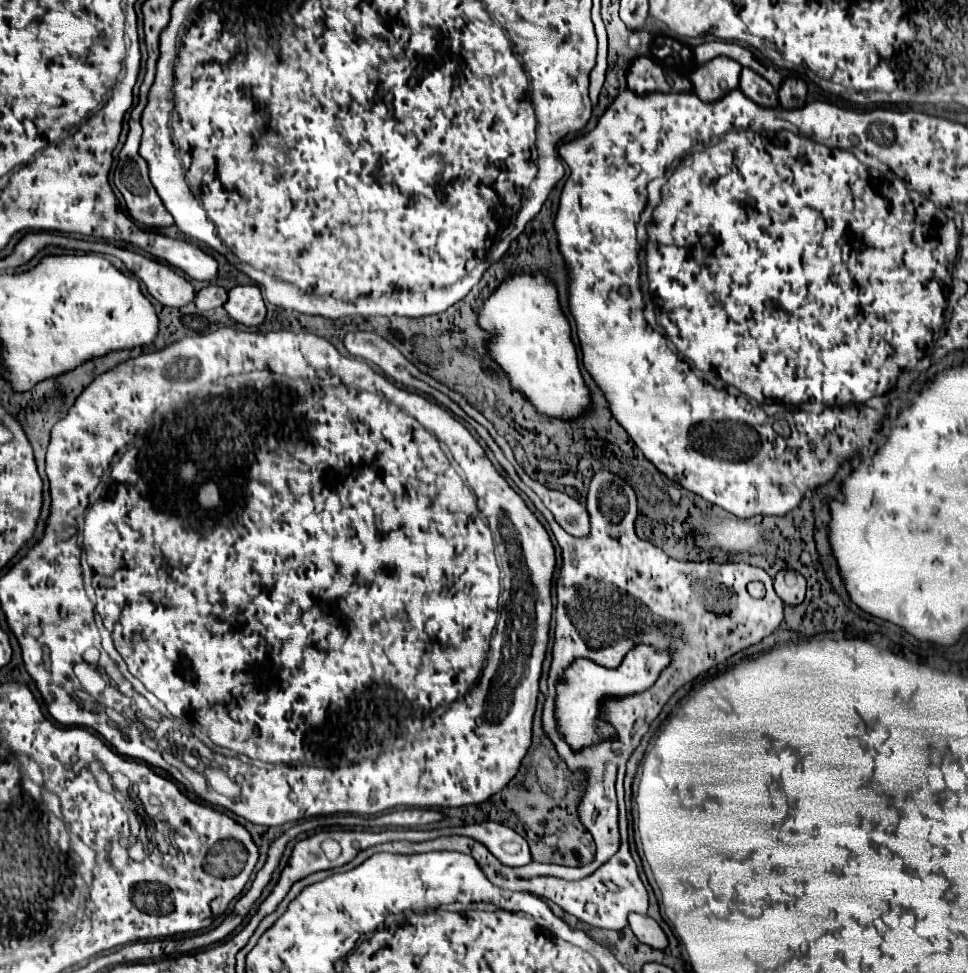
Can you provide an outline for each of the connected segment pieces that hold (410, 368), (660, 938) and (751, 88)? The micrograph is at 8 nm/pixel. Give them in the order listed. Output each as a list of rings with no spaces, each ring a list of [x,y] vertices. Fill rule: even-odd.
[[[356,330],[354,332],[349,332],[347,336],[345,336],[345,340],[343,340],[343,344],[345,344],[345,348],[347,348],[347,352],[351,356],[355,356],[355,358],[361,358],[363,360],[366,360],[368,363],[372,363],[374,365],[377,365],[382,372],[386,375],[387,378],[394,380],[395,382],[399,382],[401,386],[407,386],[407,388],[415,388],[415,390],[421,390],[421,392],[425,392],[425,394],[431,394],[441,406],[445,406],[445,408],[449,408],[455,416],[459,416],[459,418],[463,418],[465,422],[469,420],[469,424],[477,424],[473,418],[469,418],[453,400],[449,400],[445,394],[441,394],[439,390],[435,390],[437,385],[437,381],[434,380],[429,375],[422,373],[417,368],[414,368],[414,365],[408,361],[405,360],[405,356],[403,356],[401,353],[399,353],[399,350],[397,348],[393,348],[393,345],[388,342],[385,338],[381,337],[375,332],[367,332],[367,331],[360,331]],[[424,381],[424,382],[421,382]],[[427,384],[429,384],[432,387],[435,388],[429,388]]]
[[[631,914],[629,926],[633,930],[633,934],[637,936],[639,942],[655,948],[655,950],[665,950],[667,948],[667,936],[661,930],[661,926],[649,918],[649,916],[639,916],[639,914]]]
[[[743,68],[739,88],[747,98],[751,98],[759,106],[765,106],[765,108],[777,108],[779,106],[779,98],[777,98],[775,88],[763,76],[751,72],[749,68]]]

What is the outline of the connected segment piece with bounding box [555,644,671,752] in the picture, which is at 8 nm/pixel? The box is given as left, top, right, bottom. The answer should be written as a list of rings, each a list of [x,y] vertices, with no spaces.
[[[637,644],[635,648],[631,648],[617,668],[605,668],[589,658],[575,658],[561,672],[561,680],[557,682],[555,694],[555,720],[563,740],[571,746],[573,752],[579,752],[585,746],[593,746],[605,740],[615,740],[617,730],[601,718],[601,704],[607,698],[623,698],[649,690],[669,664],[671,652],[657,650],[651,644]]]

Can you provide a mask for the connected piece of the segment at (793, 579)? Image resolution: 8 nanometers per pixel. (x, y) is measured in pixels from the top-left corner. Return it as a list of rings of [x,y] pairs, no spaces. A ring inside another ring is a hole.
[[[781,570],[775,576],[775,592],[787,606],[797,606],[805,598],[805,578],[795,570]]]

